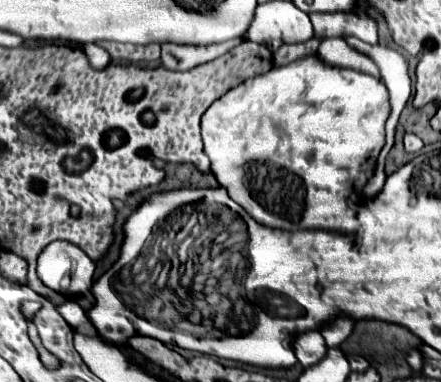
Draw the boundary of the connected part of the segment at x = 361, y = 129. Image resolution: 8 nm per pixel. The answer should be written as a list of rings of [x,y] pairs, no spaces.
[[[315,55],[303,57],[299,61],[293,61],[285,67],[275,67],[265,75],[257,75],[235,89],[227,91],[221,99],[217,99],[201,117],[201,131],[203,131],[203,143],[205,143],[205,153],[211,161],[211,173],[217,177],[219,185],[227,189],[229,197],[237,201],[255,221],[261,221],[263,225],[269,225],[273,229],[327,229],[327,231],[339,231],[347,235],[355,235],[359,231],[353,205],[361,201],[361,189],[355,187],[355,179],[367,163],[367,159],[377,161],[377,155],[381,151],[381,145],[385,141],[385,117],[389,117],[389,95],[385,85],[367,73],[355,71],[355,69],[343,69],[343,67],[333,67],[323,61],[319,61]]]

